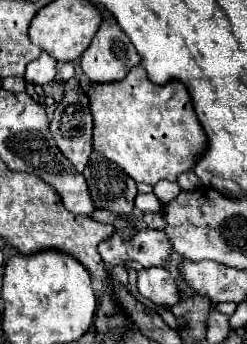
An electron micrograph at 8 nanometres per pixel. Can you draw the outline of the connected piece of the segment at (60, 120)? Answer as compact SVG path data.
M84 85L76 91L68 91L64 101L56 107L50 121L50 133L60 153L74 165L76 173L82 173L92 153L92 115Z

